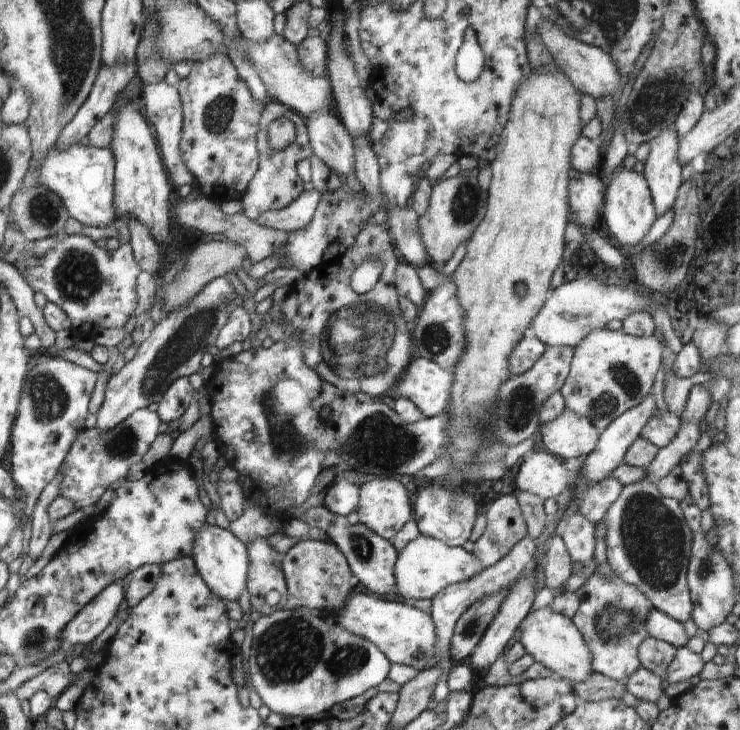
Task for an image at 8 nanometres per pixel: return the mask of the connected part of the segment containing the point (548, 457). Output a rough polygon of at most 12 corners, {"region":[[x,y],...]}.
{"region":[[548,451],[524,456],[516,491],[542,500],[569,484],[565,461]]}

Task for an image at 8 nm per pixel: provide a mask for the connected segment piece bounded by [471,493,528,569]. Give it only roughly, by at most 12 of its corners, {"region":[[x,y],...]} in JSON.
{"region":[[517,493],[495,500],[471,552],[483,569],[528,535]]}

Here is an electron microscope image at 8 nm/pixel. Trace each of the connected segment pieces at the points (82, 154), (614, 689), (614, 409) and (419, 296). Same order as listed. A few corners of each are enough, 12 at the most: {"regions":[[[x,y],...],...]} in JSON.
{"regions":[[[55,145],[38,185],[83,227],[114,212],[110,148]],[[594,671],[571,683],[578,700],[621,699],[625,682]],[[606,327],[559,390],[601,433],[652,391],[663,344]],[[399,260],[394,290],[422,310],[428,291],[419,269]]]}

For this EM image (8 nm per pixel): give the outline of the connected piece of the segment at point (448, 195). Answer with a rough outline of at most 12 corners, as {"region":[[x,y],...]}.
{"region":[[478,171],[433,186],[418,232],[443,266],[486,214]]}

